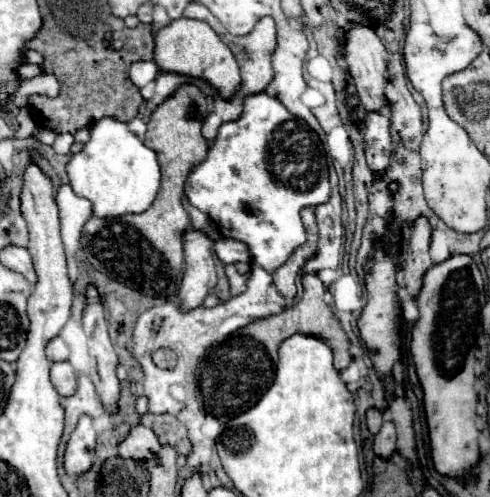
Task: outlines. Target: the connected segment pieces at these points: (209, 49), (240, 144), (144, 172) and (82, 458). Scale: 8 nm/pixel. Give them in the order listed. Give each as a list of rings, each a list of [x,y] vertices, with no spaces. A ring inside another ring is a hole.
[[[176,19],[166,25],[154,37],[154,63],[164,73],[180,73],[186,77],[204,79],[222,99],[230,99],[242,85],[240,67],[230,51],[230,47],[212,31],[204,21],[196,19]],[[162,33],[162,37],[160,37]]]
[[[250,95],[240,119],[220,127],[204,163],[190,171],[186,197],[214,221],[224,239],[246,243],[252,263],[272,273],[306,241],[300,211],[330,199],[322,141],[276,97]]]
[[[102,117],[90,133],[84,149],[66,165],[70,187],[76,195],[88,199],[96,217],[118,217],[146,211],[160,187],[160,167],[156,151],[146,147],[124,121]]]
[[[82,415],[66,445],[64,453],[66,473],[70,477],[82,477],[84,473],[88,473],[94,463],[94,451],[96,451],[96,431],[92,427],[92,417]]]

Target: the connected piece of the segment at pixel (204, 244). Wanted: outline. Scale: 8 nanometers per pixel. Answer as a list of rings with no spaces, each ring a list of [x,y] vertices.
[[[190,227],[182,235],[184,241],[184,277],[178,291],[182,309],[192,309],[202,305],[206,295],[216,285],[214,269],[214,239],[206,233]]]

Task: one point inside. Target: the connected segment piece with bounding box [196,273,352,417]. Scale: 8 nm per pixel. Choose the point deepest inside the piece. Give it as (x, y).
(232, 379)

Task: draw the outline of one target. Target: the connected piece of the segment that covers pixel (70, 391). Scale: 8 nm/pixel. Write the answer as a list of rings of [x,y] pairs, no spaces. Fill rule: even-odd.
[[[60,361],[50,367],[50,381],[62,397],[74,395],[76,391],[76,373],[68,361]]]

